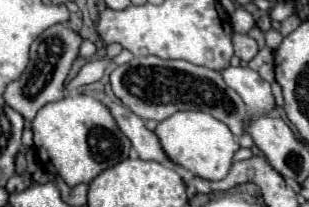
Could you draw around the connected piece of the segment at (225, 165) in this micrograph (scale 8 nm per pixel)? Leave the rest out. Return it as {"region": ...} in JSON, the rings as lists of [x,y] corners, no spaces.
{"region":[[[179,111],[171,117],[167,117],[165,121],[161,121],[155,129],[165,153],[169,155],[169,159],[191,171],[197,177],[209,179],[209,181],[217,181],[217,179],[225,179],[231,165],[233,165],[233,155],[239,149],[239,143],[235,139],[235,135],[229,131],[229,127],[225,123],[221,123],[219,119],[211,117],[209,113],[201,113],[201,111]]]}

